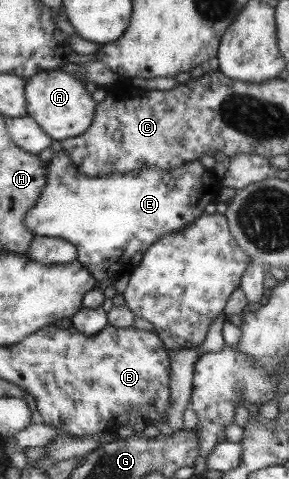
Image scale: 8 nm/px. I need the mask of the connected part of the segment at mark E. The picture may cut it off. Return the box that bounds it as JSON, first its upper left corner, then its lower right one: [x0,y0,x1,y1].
[25,149,221,281]

